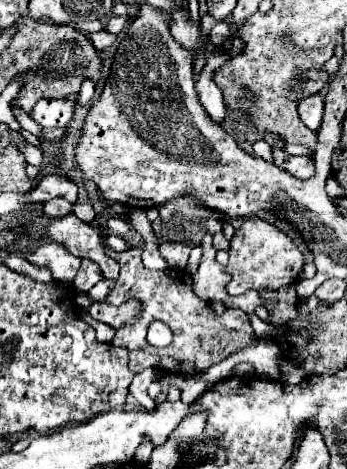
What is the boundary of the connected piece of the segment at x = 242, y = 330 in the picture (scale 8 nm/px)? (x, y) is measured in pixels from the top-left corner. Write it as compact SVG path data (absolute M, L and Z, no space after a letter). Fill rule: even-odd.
M131 246L131 250L115 252L107 248L107 254L121 266L117 286L105 298L109 304L123 304L129 298L137 298L143 302L143 316L137 322L131 322L115 332L111 344L123 346L129 350L129 368L137 374L145 368L161 368L169 372L187 372L197 374L205 372L209 366L223 362L237 350L257 344L257 336L253 334L249 316L243 310L227 308L221 316L217 316L211 306L201 300L193 292L191 274L185 270L149 270L141 262L141 246ZM153 320L163 320L173 330L173 342L167 348L153 348L147 340L147 328Z

